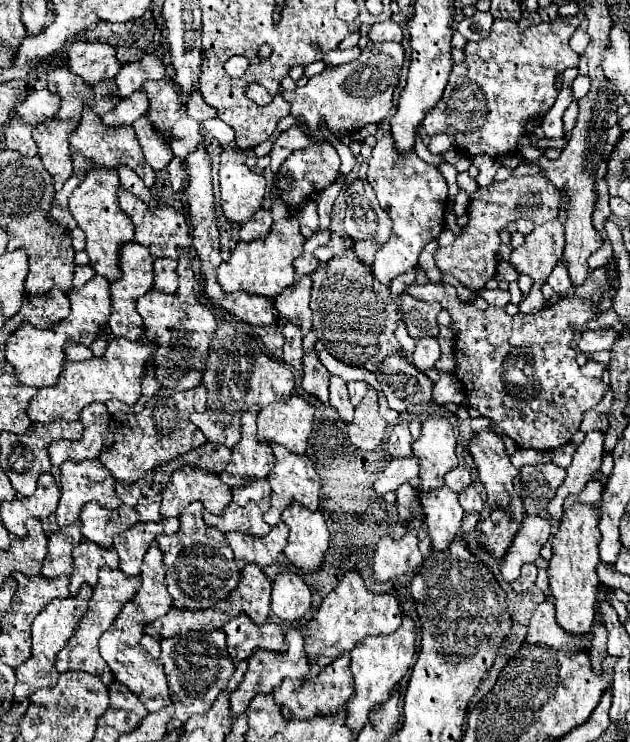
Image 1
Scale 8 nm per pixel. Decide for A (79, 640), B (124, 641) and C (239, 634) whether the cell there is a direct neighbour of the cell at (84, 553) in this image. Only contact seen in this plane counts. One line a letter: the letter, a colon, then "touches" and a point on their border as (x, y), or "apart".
A: touches (98, 573)
B: apart
C: apart

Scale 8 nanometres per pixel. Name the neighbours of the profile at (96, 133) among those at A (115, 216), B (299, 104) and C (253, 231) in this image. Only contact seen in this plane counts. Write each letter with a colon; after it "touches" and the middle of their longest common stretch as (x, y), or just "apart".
A: touches (78, 185)
B: apart
C: apart

